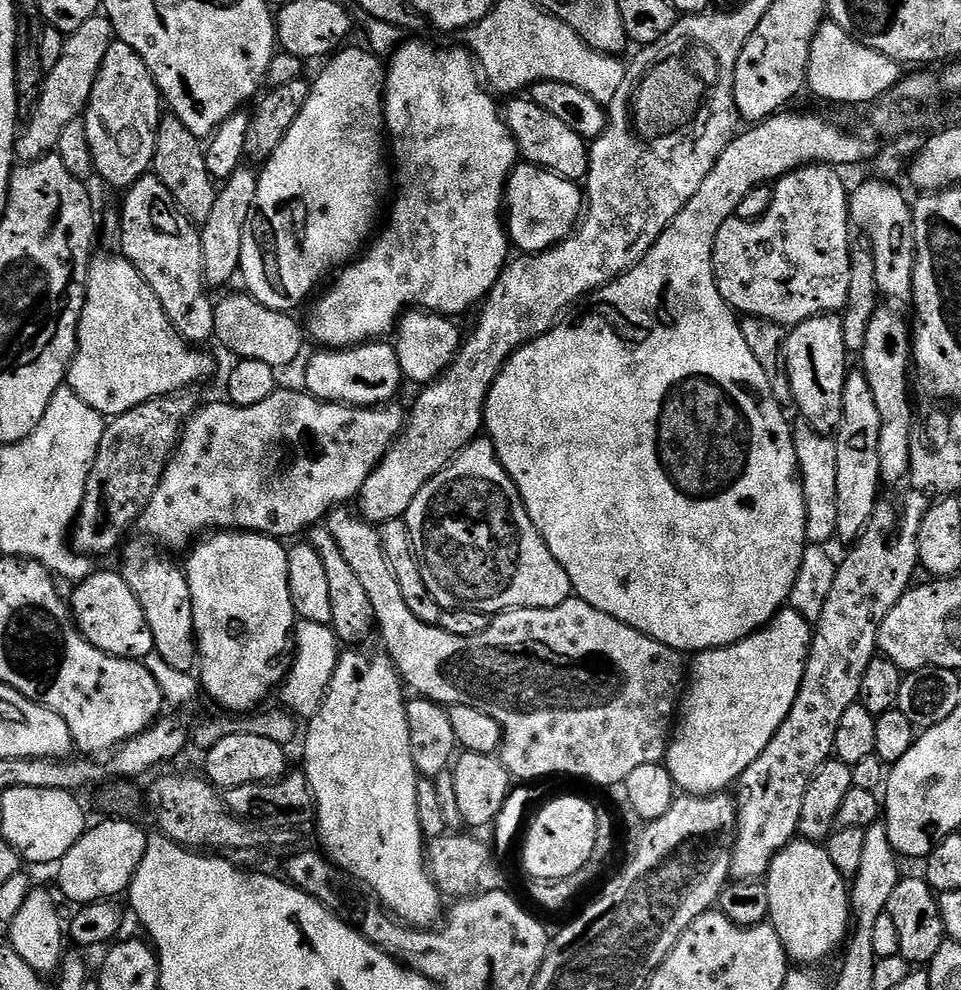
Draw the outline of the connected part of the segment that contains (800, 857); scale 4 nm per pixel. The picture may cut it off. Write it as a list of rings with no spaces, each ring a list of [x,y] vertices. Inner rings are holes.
[[[797,838],[774,858],[766,877],[770,894],[770,923],[776,929],[789,961],[800,966],[820,966],[850,936],[850,888],[845,876],[830,860],[827,847]]]

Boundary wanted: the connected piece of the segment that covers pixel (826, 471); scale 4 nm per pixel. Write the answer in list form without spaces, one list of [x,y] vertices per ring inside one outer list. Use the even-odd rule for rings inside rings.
[[[800,418],[795,421],[792,430],[792,441],[800,467],[800,479],[804,481],[804,497],[806,498],[806,532],[809,545],[827,545],[828,539],[836,536],[838,526],[838,450],[836,441],[831,435],[819,432],[807,420]]]

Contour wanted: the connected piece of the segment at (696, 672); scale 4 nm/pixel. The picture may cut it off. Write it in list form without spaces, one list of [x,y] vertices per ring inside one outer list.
[[[785,606],[776,613],[776,617],[766,627],[761,628],[752,636],[747,636],[745,640],[740,640],[736,644],[731,644],[725,648],[714,648],[711,652],[701,652],[695,657],[696,665],[690,668],[690,687],[685,691],[682,697],[682,707],[678,712],[678,723],[674,728],[674,735],[671,737],[668,746],[668,755],[666,757],[666,767],[674,778],[677,789],[681,793],[691,794],[694,796],[715,796],[728,790],[728,787],[735,785],[740,776],[749,766],[766,750],[766,746],[774,738],[778,726],[790,714],[790,710],[796,701],[798,690],[802,686],[802,678],[806,674],[808,665],[808,652],[812,648],[812,637],[814,635],[813,625],[802,614],[798,613],[791,606]]]

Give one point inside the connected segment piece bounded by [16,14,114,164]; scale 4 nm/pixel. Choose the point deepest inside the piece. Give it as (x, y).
(67, 88)

